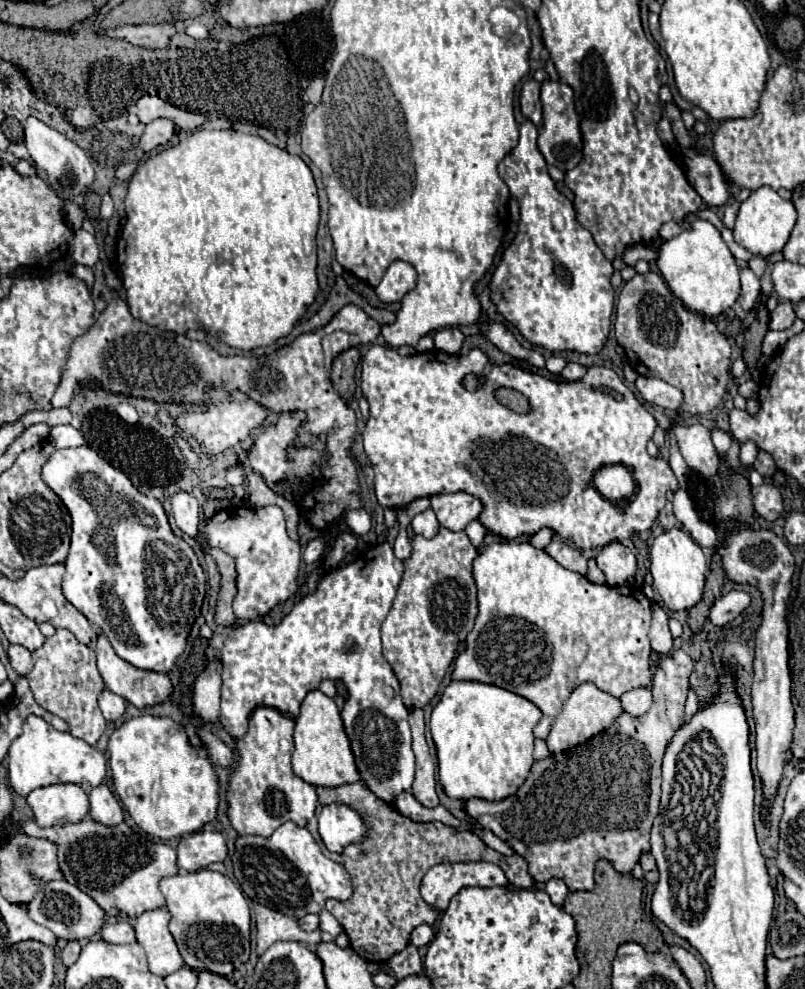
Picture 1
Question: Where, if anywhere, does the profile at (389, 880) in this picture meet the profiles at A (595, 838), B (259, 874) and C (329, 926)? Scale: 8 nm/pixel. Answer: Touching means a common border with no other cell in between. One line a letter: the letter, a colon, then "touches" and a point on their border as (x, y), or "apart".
A: touches (527, 866)
B: touches (345, 870)
C: touches (335, 918)

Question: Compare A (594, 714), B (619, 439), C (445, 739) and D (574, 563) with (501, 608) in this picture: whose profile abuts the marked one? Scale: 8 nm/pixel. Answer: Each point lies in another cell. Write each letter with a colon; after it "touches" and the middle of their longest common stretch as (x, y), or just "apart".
A: touches (570, 694)
B: touches (509, 539)
C: touches (509, 691)
D: touches (563, 565)

